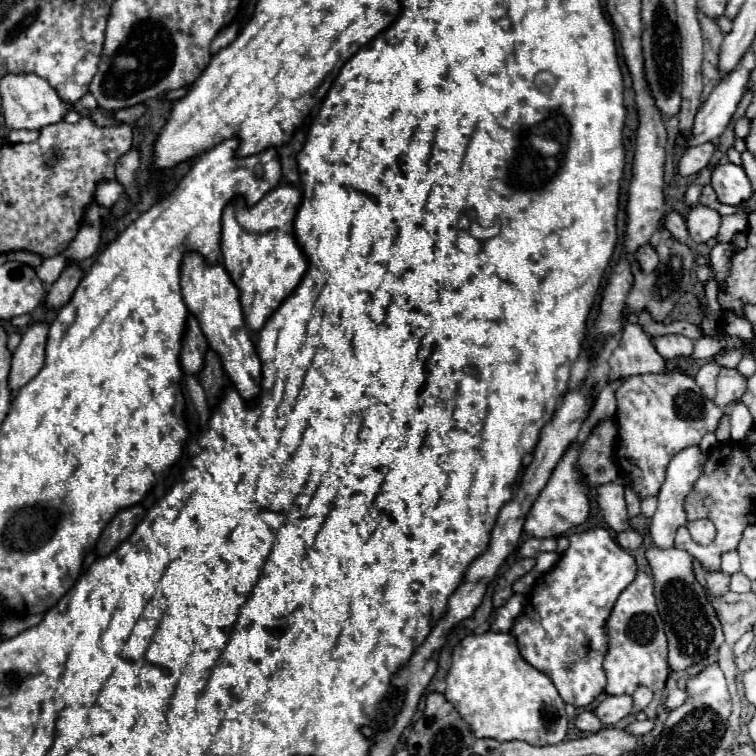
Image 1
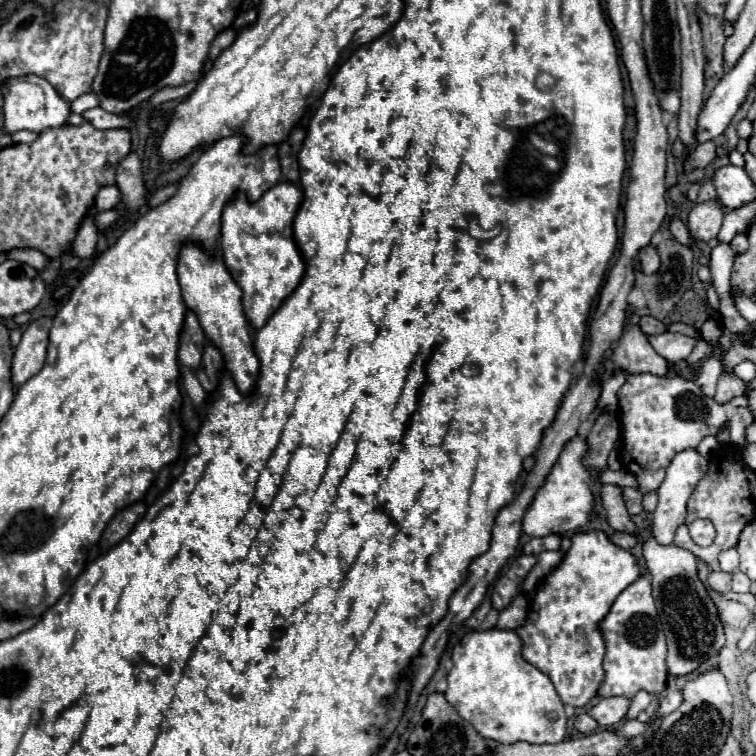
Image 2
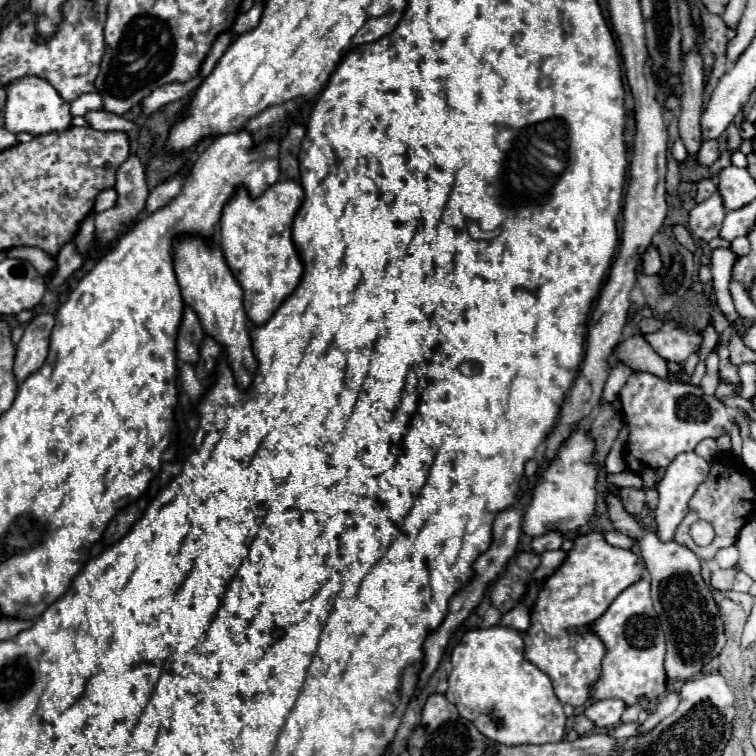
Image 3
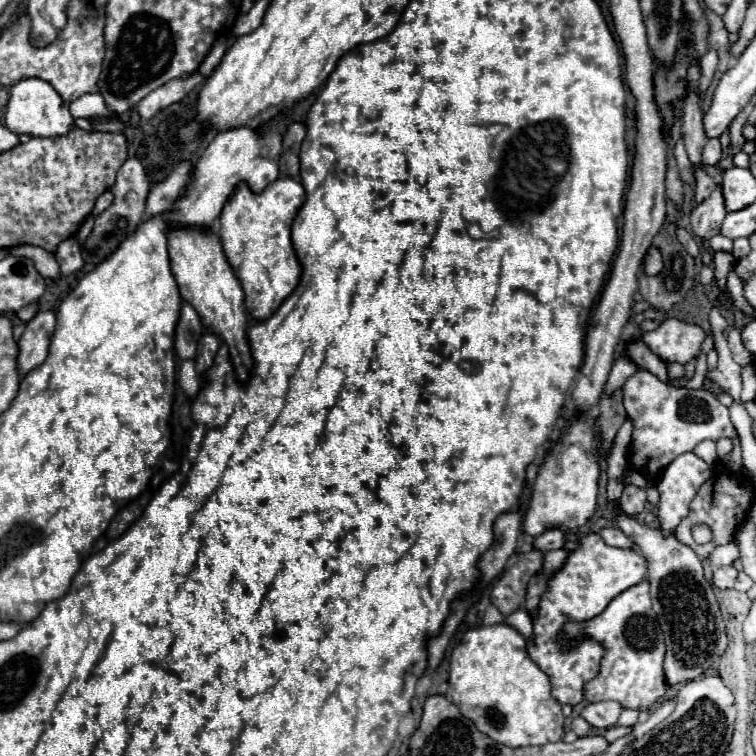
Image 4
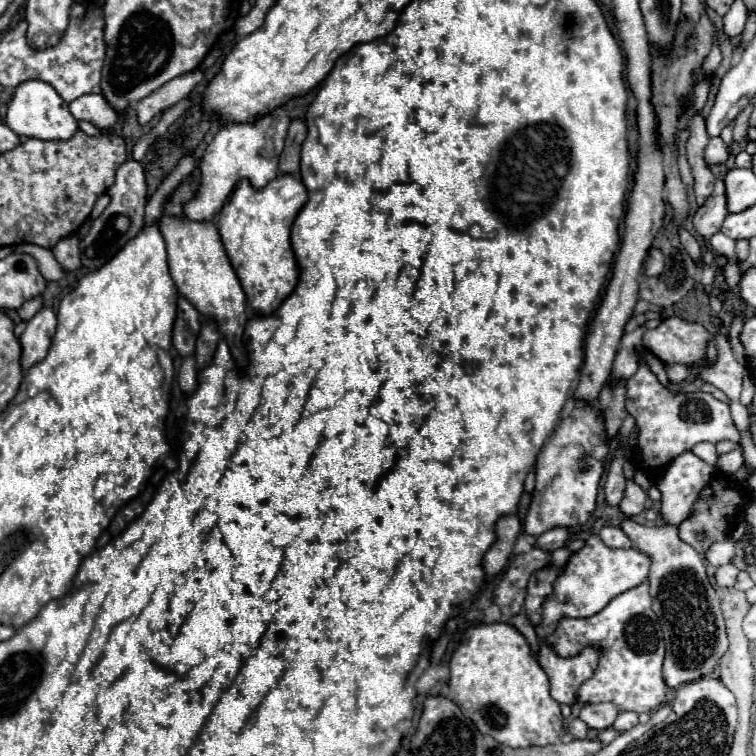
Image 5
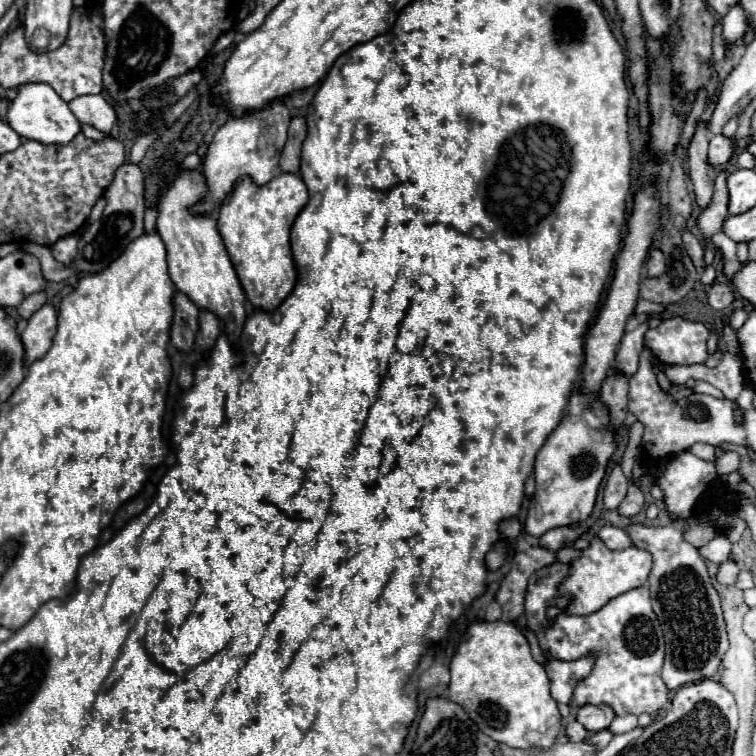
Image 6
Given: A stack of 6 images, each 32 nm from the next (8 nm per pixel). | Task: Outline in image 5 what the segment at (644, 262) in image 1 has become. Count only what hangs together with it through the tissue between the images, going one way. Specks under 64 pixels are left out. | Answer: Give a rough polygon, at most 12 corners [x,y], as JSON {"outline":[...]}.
{"outline":[[650,248],[646,258],[646,276],[660,276],[664,256]]}

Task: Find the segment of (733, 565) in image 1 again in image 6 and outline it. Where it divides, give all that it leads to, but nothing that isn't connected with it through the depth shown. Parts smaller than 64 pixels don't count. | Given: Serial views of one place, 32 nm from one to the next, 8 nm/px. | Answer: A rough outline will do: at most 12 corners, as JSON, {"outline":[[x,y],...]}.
{"outline":[[714,536],[698,552],[706,560],[722,564],[730,558],[730,540]]}

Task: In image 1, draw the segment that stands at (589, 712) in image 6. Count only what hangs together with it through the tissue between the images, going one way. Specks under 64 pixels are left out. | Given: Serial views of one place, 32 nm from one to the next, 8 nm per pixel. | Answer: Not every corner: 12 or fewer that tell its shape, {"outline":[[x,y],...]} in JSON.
{"outline":[[608,696],[592,708],[604,724],[614,726],[632,710],[630,696]]}

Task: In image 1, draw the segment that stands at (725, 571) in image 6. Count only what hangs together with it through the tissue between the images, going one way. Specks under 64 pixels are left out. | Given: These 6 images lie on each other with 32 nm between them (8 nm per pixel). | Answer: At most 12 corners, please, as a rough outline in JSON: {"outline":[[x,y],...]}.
{"outline":[[708,572],[708,592],[722,596],[730,590],[730,576]]}

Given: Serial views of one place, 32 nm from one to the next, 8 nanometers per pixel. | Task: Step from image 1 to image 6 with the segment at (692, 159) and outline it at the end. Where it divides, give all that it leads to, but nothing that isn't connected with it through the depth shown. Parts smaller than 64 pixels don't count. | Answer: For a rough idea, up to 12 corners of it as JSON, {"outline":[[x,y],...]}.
{"outline":[[712,136],[708,162],[726,164],[736,154],[736,140]]}

